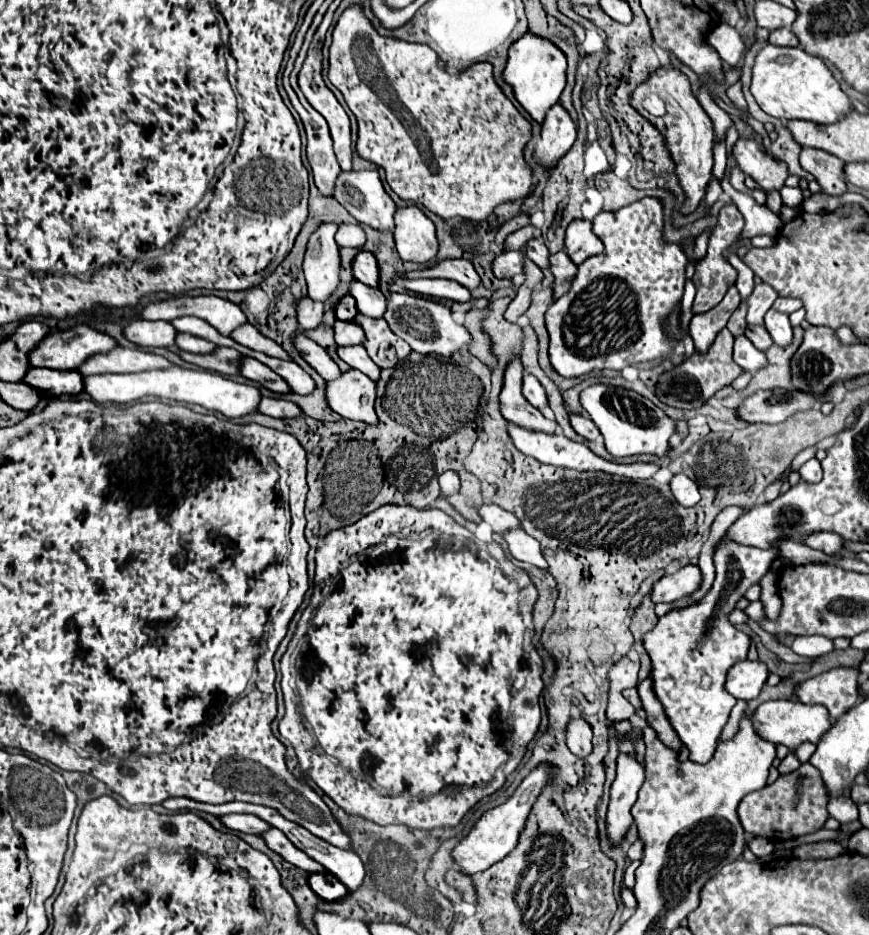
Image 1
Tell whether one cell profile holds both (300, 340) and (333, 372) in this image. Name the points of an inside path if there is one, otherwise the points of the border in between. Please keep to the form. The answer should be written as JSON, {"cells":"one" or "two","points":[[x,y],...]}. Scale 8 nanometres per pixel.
{"cells":"one","points":[[315,354]]}

